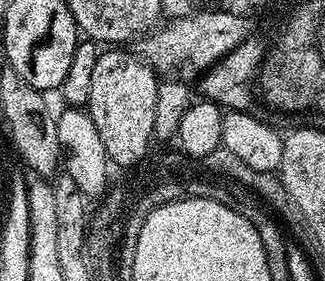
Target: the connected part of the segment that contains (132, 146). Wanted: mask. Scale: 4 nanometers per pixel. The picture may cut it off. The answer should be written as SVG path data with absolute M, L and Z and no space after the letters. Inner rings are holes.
M128 49L101 50L98 61L94 61L86 110L115 166L117 163L120 167L132 167L147 153L148 142L154 139L154 101L158 101L159 88L157 72L140 55Z

